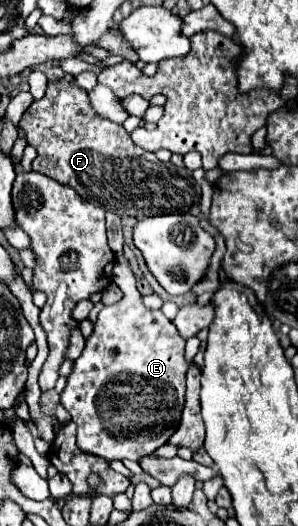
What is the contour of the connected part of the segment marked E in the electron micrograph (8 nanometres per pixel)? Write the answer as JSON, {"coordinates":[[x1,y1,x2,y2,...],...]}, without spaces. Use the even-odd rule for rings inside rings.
{"coordinates":[[117,257,113,281,123,291,123,297,119,303,99,311,93,333,87,339,81,357,75,361,71,375,67,377,61,403,77,425,77,445,81,451,103,457,105,461,139,461,165,445,173,431,177,431,185,405,185,373,189,365,183,357,185,339,177,333,173,321,169,321,161,311,151,311,143,305,143,295,137,289,137,279,133,277,125,257]]}

